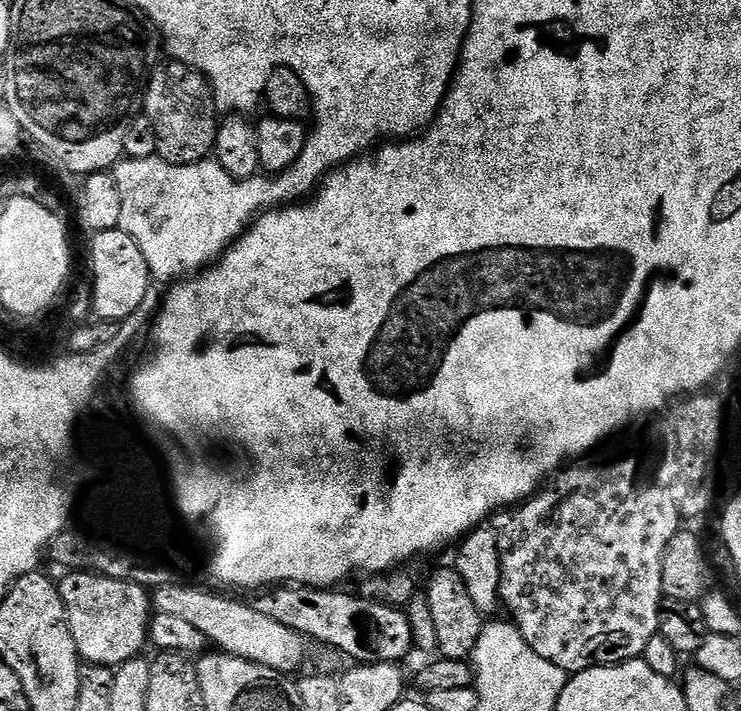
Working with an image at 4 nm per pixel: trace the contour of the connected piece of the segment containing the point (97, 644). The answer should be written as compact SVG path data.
M72 570L63 581L59 581L60 597L66 606L70 634L74 634L74 644L81 661L89 664L101 664L107 668L137 659L140 652L150 644L150 625L153 617L153 606L149 589L129 580L115 580L109 576L101 576L91 570Z

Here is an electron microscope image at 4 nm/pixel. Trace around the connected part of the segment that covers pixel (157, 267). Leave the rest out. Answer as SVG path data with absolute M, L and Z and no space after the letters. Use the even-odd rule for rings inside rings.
M311 147L302 150L298 162L284 172L257 174L247 180L236 180L223 169L215 158L199 160L193 164L171 164L158 154L150 157L134 157L121 159L114 169L118 194L122 197L122 218L120 227L134 242L138 242L138 250L142 250L142 258L146 258L146 266L153 281L168 280L176 282L213 265L230 245L244 235L249 224L265 210L277 206L287 206L313 191L312 164L314 168L314 152Z

